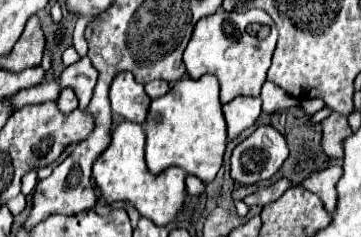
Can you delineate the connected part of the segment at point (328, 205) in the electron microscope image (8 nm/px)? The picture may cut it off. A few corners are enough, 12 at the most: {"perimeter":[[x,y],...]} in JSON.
{"perimeter":[[340,166],[312,172],[300,186],[322,200],[326,212],[336,208],[334,186]]}

